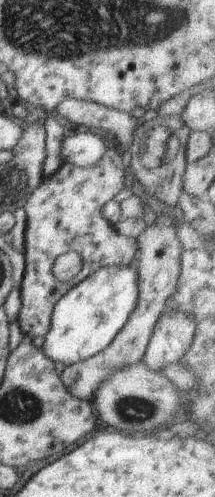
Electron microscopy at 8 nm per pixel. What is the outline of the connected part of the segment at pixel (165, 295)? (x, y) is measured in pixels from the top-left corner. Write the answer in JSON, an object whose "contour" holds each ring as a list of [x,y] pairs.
{"contour":[[[173,211],[157,216],[155,226],[147,226],[138,237],[139,250],[136,268],[139,272],[139,299],[124,328],[101,352],[86,360],[68,365],[60,374],[64,386],[79,399],[91,402],[95,390],[112,372],[143,359],[158,317],[168,307],[168,300],[176,294],[180,276],[180,254],[183,246],[177,237]]]}

